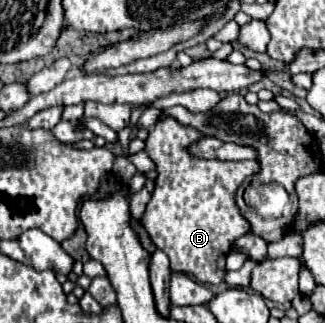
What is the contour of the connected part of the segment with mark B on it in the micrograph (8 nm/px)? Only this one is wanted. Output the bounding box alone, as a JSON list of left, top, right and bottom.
[143,118,259,284]

